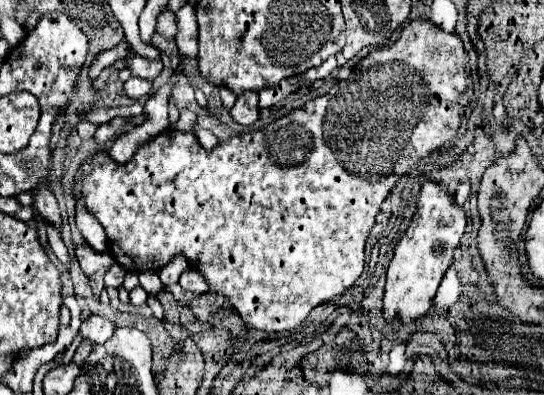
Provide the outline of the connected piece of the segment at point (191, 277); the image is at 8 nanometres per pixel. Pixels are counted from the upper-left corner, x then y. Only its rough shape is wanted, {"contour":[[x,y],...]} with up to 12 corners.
{"contour":[[187,269],[179,285],[193,295],[207,293],[207,283],[199,271]]}

